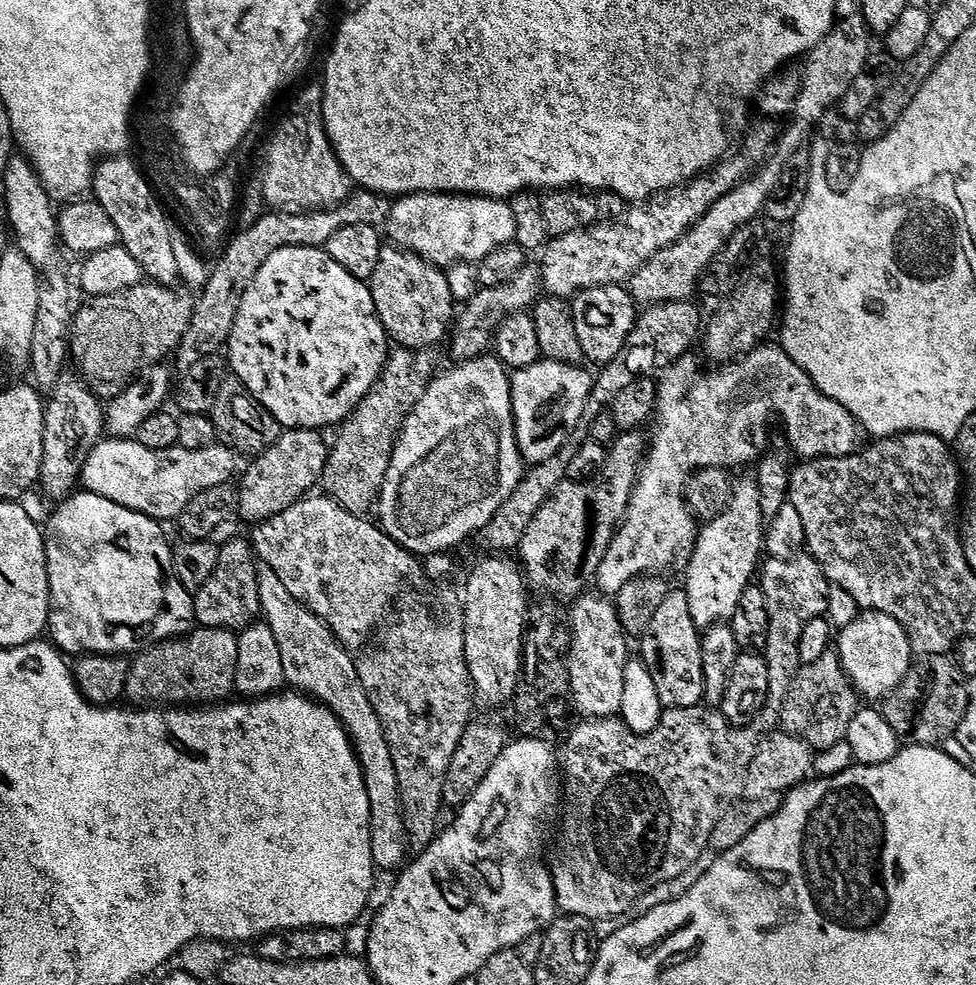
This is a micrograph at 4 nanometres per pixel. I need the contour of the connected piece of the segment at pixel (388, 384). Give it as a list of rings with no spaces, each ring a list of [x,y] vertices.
[[[396,346],[388,353],[388,363],[380,371],[380,377],[376,379],[376,384],[369,390],[360,405],[358,405],[348,419],[339,425],[340,433],[330,444],[328,453],[328,464],[324,468],[322,477],[322,488],[333,500],[338,501],[348,512],[357,514],[368,514],[372,508],[372,503],[379,498],[380,492],[385,491],[388,471],[392,455],[396,449],[396,438],[404,429],[406,418],[412,412],[413,406],[426,394],[433,376],[437,375],[436,356],[427,347]]]

